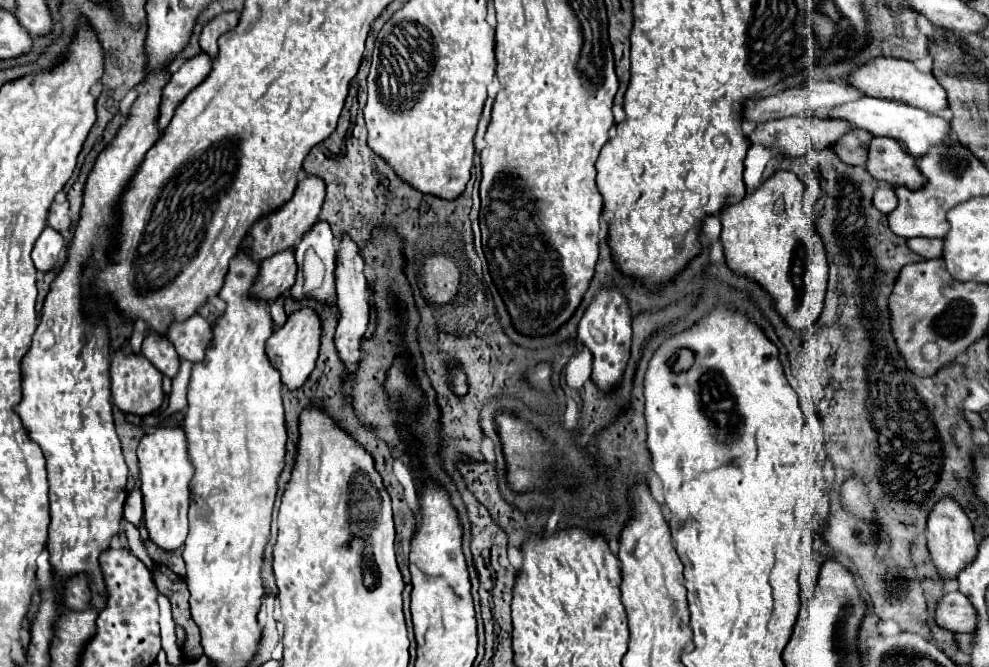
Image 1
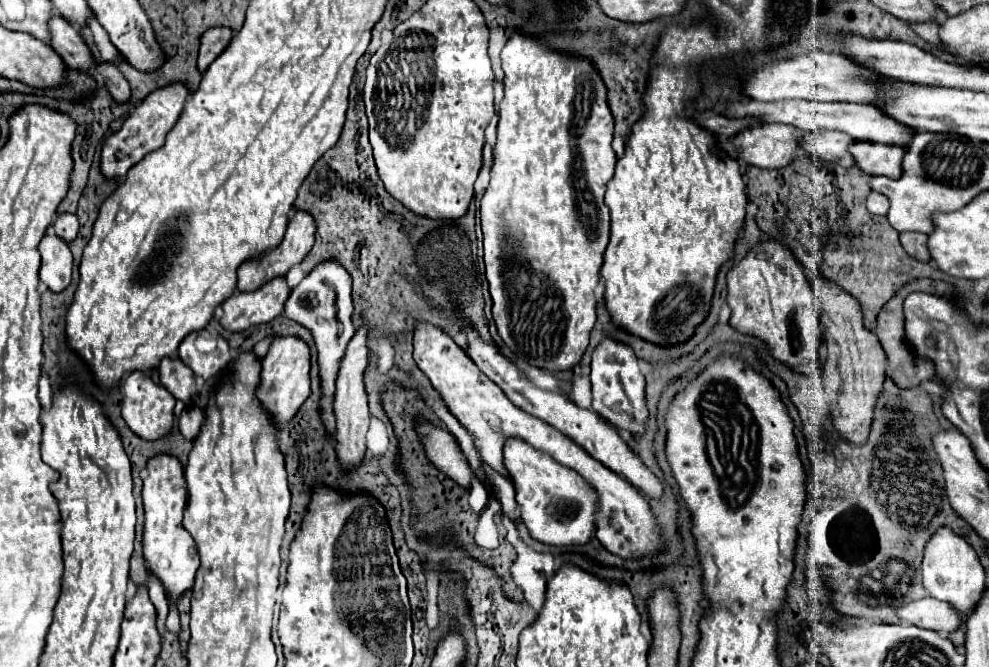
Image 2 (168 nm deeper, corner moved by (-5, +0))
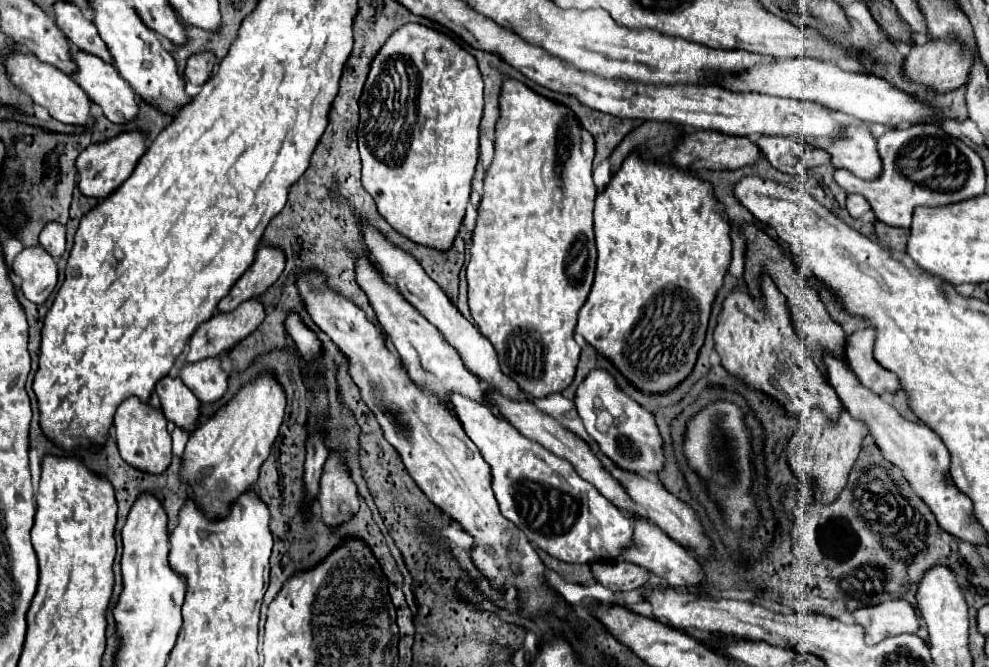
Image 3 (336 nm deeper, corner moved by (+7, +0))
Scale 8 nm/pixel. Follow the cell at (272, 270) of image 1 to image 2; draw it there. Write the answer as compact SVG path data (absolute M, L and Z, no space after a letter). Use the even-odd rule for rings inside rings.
M277 276L277 280L269 280L269 284L253 292L235 292L223 302L225 316L221 318L221 324L227 330L237 332L253 324L269 322L283 312L289 294L291 290L285 276Z

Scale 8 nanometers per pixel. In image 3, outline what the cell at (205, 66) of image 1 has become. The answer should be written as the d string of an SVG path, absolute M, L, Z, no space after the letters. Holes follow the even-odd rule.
M123 132L117 138L111 138L109 142L103 144L91 144L87 150L83 150L75 162L77 174L79 174L79 192L87 198L97 198L103 200L111 196L133 172L137 160L141 154L145 154L145 136L141 132Z

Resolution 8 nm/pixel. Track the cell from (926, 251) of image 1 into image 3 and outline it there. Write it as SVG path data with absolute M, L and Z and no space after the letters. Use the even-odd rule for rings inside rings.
M875 222L875 234L881 242L885 242L893 252L897 254L905 254L905 244L907 244L907 236L909 236L909 230L905 228L895 228L895 226L887 226L883 222Z

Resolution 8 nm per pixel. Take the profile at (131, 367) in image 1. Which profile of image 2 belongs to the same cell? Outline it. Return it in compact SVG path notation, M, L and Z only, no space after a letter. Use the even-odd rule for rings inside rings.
M133 370L123 378L123 402L121 402L121 414L127 426L141 438L145 440L157 440L163 434L167 434L173 426L173 408L175 408L175 398L169 394L169 390L161 384L155 384L151 376L147 376L141 370Z

